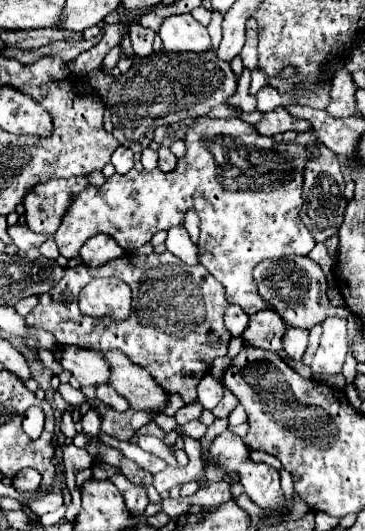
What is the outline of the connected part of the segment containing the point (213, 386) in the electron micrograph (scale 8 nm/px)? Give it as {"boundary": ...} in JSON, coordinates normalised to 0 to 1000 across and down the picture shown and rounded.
{"boundary":[[[562,704],[540,727],[540,738],[545,738],[545,757],[567,768],[567,772],[584,772],[605,750],[611,750],[611,727],[578,708],[578,704]]]}

